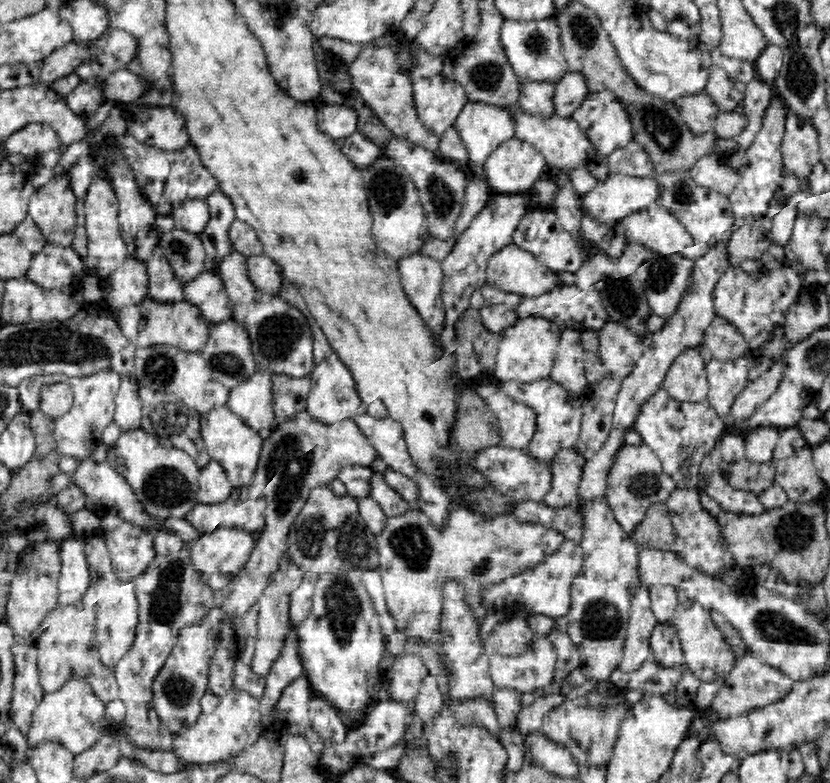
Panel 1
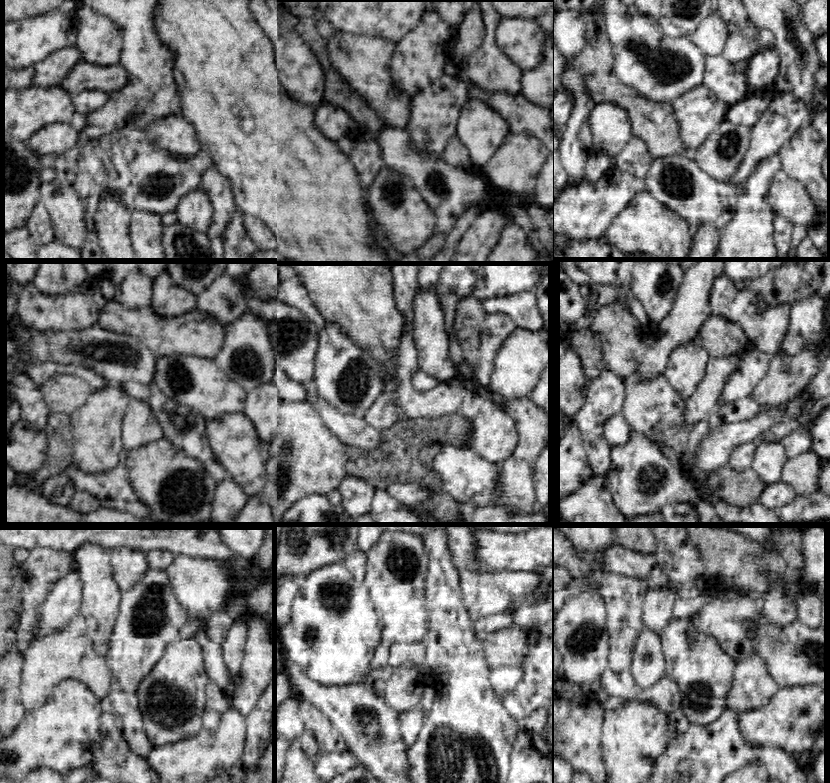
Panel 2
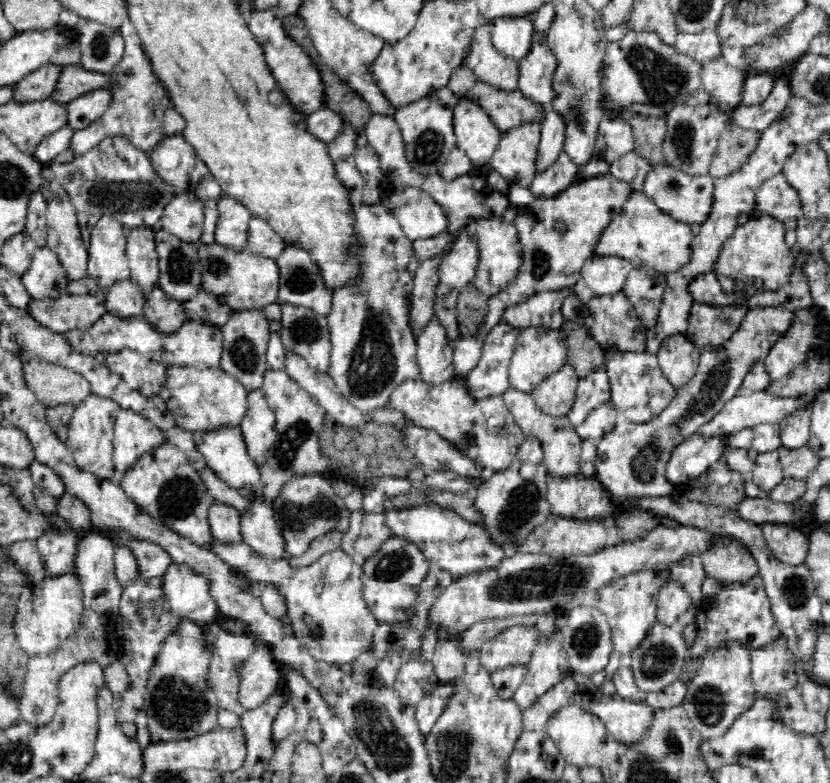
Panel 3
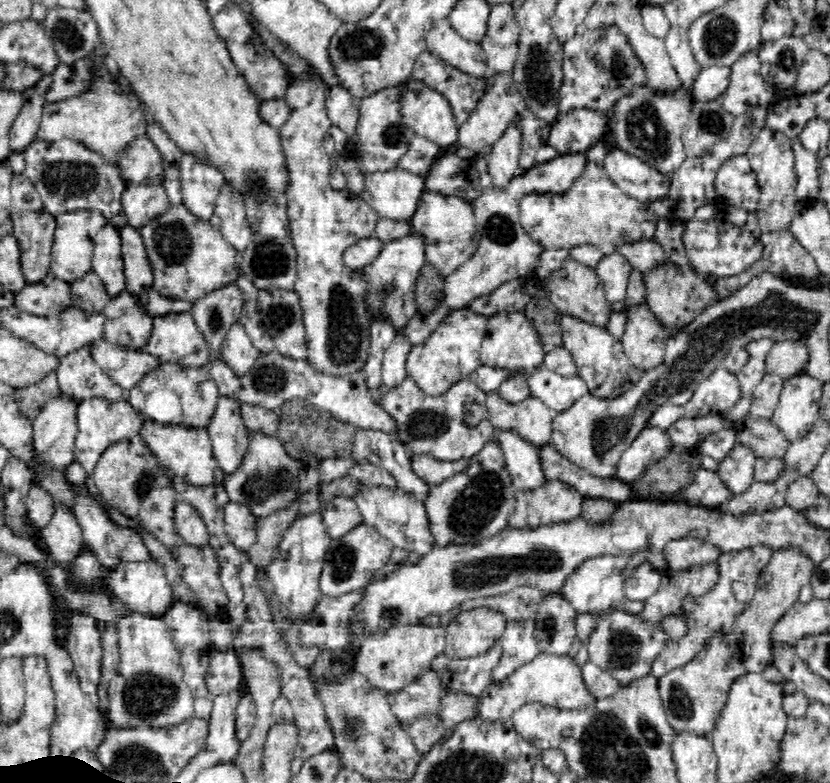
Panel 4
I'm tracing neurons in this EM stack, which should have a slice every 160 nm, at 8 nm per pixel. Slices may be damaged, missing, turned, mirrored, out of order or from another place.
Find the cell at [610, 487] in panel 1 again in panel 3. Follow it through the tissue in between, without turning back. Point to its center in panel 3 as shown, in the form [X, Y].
[631, 462]

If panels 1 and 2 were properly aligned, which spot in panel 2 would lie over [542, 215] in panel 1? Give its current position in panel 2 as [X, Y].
[547, 212]

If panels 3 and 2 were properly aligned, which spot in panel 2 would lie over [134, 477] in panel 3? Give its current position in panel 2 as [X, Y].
[141, 479]

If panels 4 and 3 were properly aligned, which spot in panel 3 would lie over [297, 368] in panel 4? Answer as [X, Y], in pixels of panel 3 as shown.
[331, 386]

